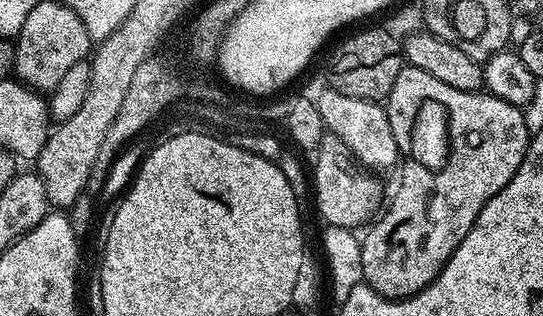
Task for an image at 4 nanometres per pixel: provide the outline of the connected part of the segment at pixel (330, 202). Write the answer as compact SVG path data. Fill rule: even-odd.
M331 133L325 134L314 158L316 158L316 207L320 210L321 217L325 219L323 222L330 227L353 229L359 228L359 223L367 224L381 206L380 183L376 180L379 178L361 167L353 157L352 150Z

